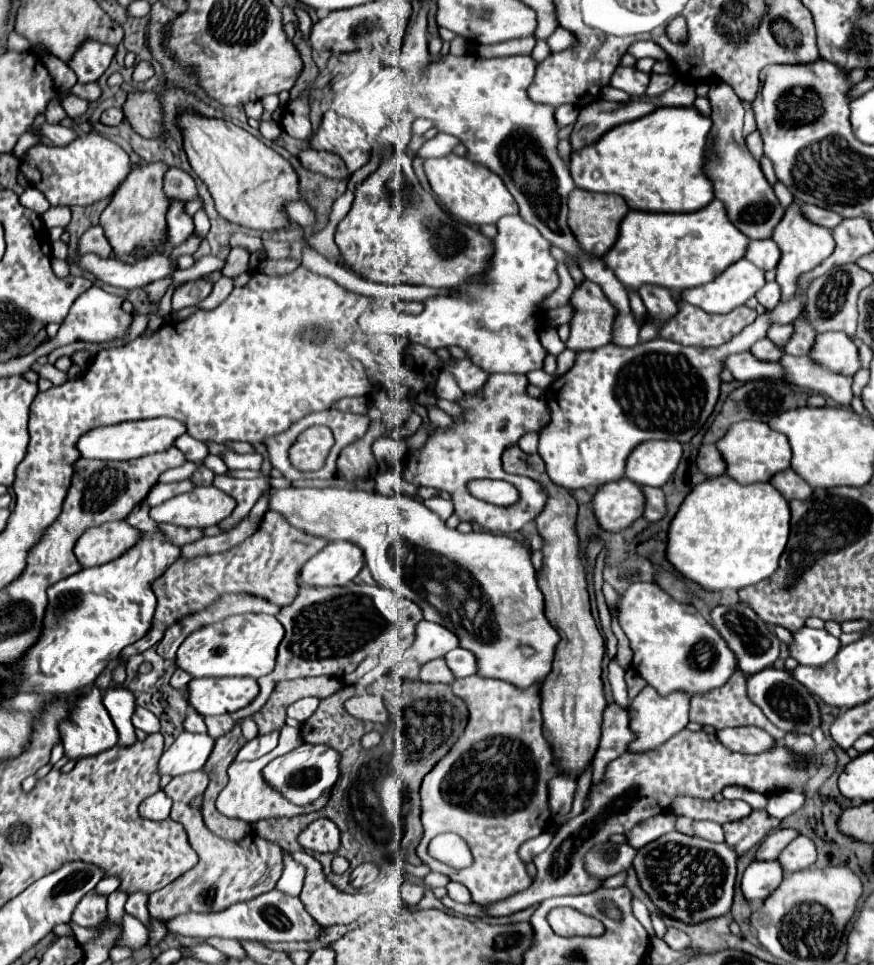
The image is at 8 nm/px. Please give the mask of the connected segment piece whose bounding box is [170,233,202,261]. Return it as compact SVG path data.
M192 233L192 235L190 235L190 237L186 239L186 241L184 241L184 243L180 243L180 247L174 247L174 249L172 249L170 258L173 261L177 261L177 258L180 255L184 255L184 253L188 253L188 255L192 255L192 253L194 253L194 251L198 249L198 245L200 245L200 241L202 241L202 239L200 239L200 237L196 235L196 233Z

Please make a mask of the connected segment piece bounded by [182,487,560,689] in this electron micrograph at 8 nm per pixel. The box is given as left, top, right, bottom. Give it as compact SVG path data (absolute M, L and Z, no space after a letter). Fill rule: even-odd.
M292 487L268 489L266 493L270 495L270 507L268 497L262 495L250 515L237 526L220 535L184 545L182 555L196 557L228 551L248 539L256 531L262 515L272 509L310 535L328 541L350 541L364 551L364 567L372 573L376 583L348 583L348 587L363 584L356 585L356 617L378 613L374 603L368 601L374 601L374 597L380 601L384 599L378 587L392 589L392 593L400 597L402 609L404 599L410 599L424 611L424 619L454 631L460 637L460 647L476 655L480 667L478 675L502 679L524 689L544 681L550 673L560 635L544 615L544 597L530 563L530 549L516 539L488 531L460 533L458 529L448 529L422 501L402 493L388 497L376 491L338 487ZM450 577L456 579L454 585L448 583Z

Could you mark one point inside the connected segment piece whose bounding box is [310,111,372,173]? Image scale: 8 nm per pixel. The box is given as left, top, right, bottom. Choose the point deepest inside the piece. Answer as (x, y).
(342, 136)

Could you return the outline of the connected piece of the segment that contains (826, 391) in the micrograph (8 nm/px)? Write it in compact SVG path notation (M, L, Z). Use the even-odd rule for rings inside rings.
M784 353L778 363L784 369L784 381L820 395L828 395L840 405L850 405L852 377L828 371L810 357L792 357Z

